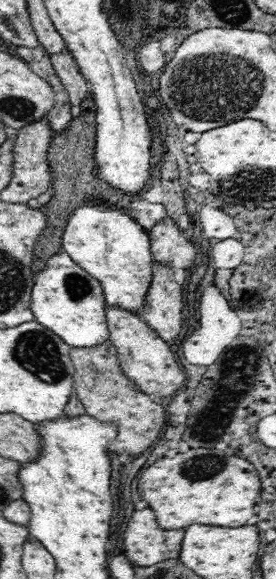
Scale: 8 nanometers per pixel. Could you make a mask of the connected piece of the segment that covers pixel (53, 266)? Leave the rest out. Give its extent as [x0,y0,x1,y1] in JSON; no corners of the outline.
[31,251,110,347]

